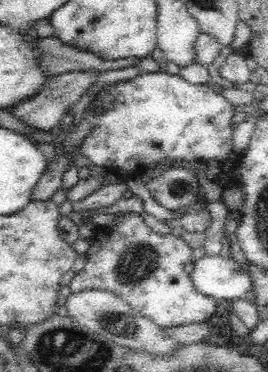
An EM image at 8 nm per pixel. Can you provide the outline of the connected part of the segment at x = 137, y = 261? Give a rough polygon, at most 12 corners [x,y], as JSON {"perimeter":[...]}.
{"perimeter":[[117,213],[73,294],[104,290],[161,327],[206,322],[189,244]]}

